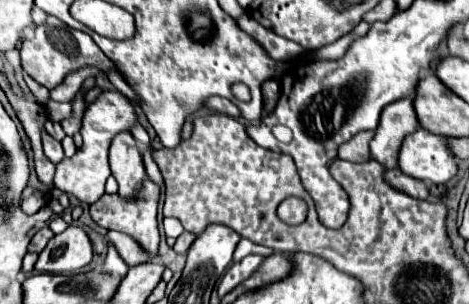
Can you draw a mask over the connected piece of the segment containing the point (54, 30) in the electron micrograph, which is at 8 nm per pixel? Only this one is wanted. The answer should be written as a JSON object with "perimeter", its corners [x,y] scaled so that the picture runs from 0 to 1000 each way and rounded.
{"perimeter":[[[104,59],[92,86],[83,86],[83,125],[79,132],[62,132],[62,145],[45,145],[45,217],[49,230],[87,283],[96,289],[117,289],[122,270],[134,270],[143,243],[198,217],[211,230],[249,230],[245,211],[215,178],[215,164],[203,151],[203,138],[194,132],[190,112],[177,112],[168,99],[151,99],[147,86],[139,86],[134,72],[126,72],[122,59]]]}

